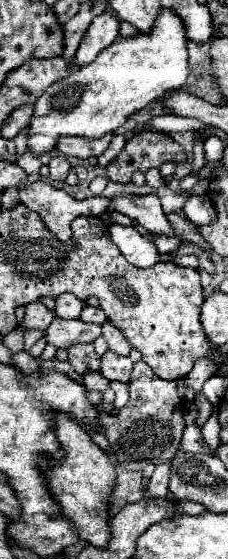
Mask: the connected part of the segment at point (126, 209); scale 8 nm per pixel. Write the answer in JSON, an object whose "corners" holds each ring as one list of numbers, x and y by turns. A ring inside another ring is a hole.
{"corners":[[118,194,112,198,112,204,108,210,118,210,126,216,130,216,138,226,146,228,154,236,174,236,174,228,168,222,166,214,162,212,160,200,154,194,148,196,126,196]]}

